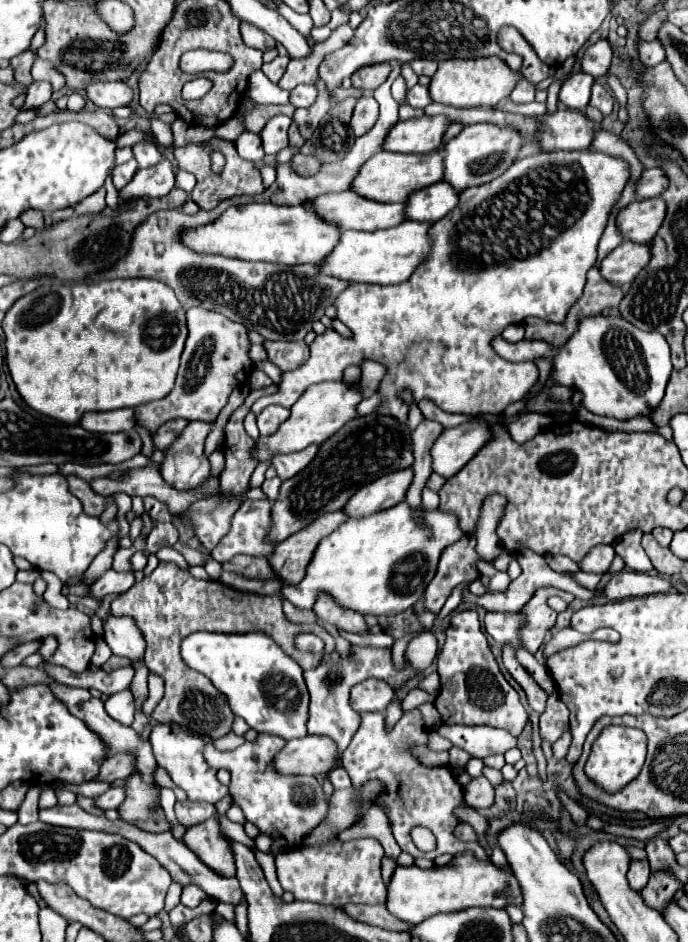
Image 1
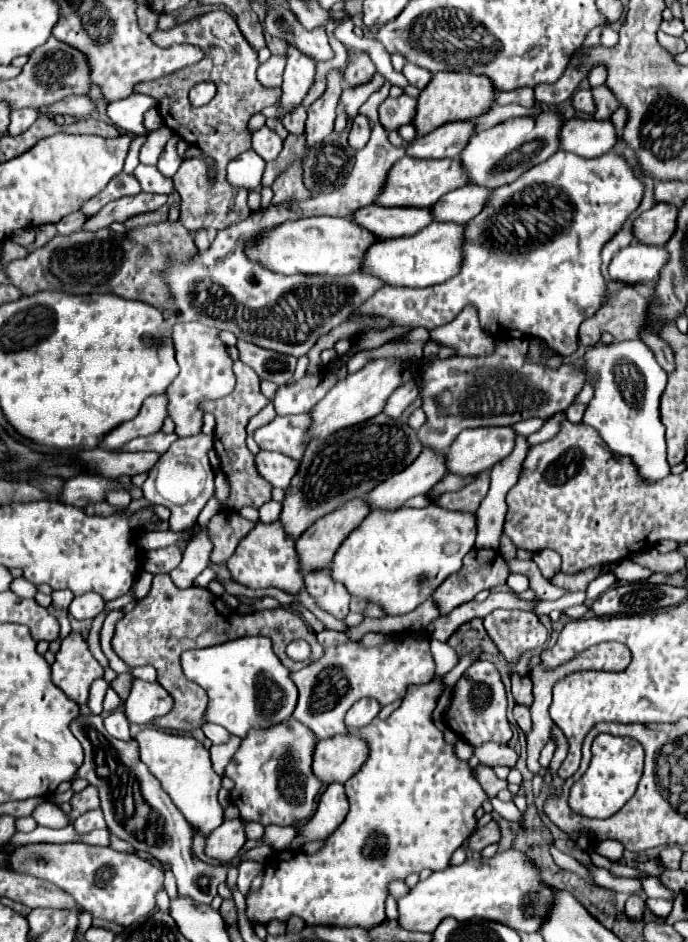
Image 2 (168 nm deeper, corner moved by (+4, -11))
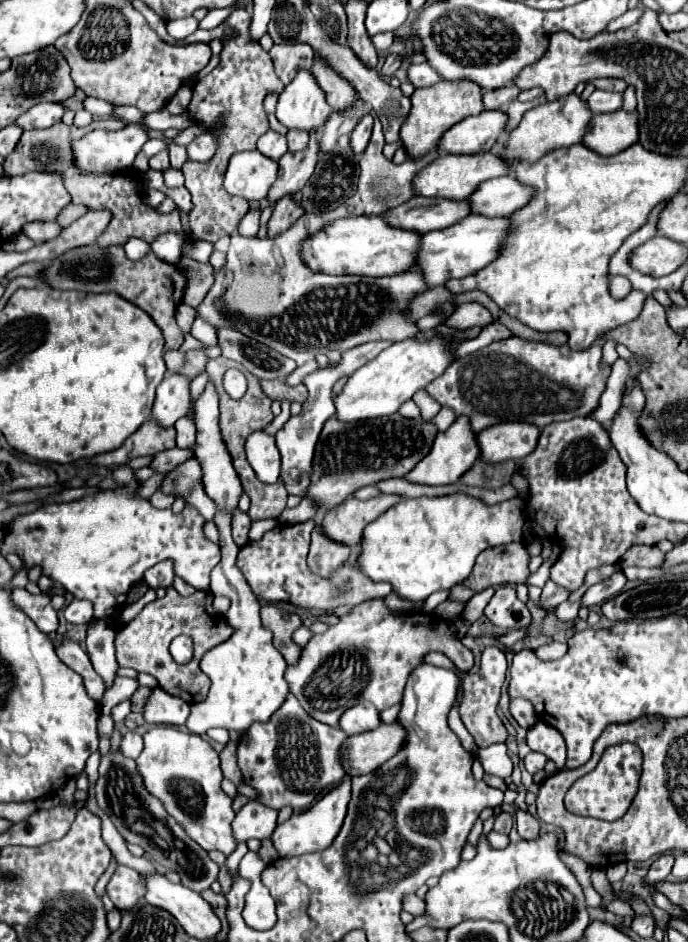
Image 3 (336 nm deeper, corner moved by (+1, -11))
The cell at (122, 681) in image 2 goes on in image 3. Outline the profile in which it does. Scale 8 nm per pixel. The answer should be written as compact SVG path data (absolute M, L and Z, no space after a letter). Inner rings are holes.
M140 686L135 694L131 697L132 712L142 713L144 710L145 703L151 694L151 689L146 686Z

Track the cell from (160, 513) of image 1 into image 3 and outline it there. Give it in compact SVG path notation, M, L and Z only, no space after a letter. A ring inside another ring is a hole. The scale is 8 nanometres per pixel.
M235 508L233 516L231 516L231 528L233 528L233 540L237 546L243 546L249 542L249 538L247 538L249 526L251 526L251 518L245 512L241 512L239 508Z

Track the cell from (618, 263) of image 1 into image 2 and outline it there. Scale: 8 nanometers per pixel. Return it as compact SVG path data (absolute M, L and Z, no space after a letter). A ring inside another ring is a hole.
M632 242L628 248L622 248L610 262L608 274L610 280L622 284L646 284L656 282L660 268L664 266L666 252L662 246L644 246Z

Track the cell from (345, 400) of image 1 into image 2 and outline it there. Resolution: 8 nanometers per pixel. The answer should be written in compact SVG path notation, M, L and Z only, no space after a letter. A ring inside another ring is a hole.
M386 358L386 360L372 360L368 362L362 370L348 374L344 380L340 380L336 386L328 390L328 394L308 412L312 418L312 426L308 428L308 438L310 440L326 440L330 434L360 424L364 420L370 420L372 416L380 414L388 396L400 386L400 368L398 368L396 358Z

